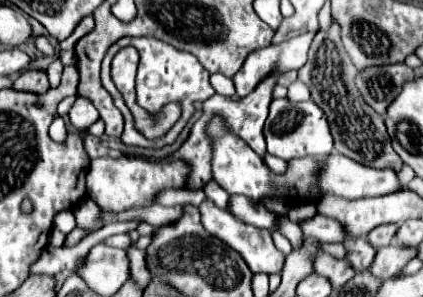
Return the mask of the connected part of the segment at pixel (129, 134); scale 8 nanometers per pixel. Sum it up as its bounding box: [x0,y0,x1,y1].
[101,37,215,149]

